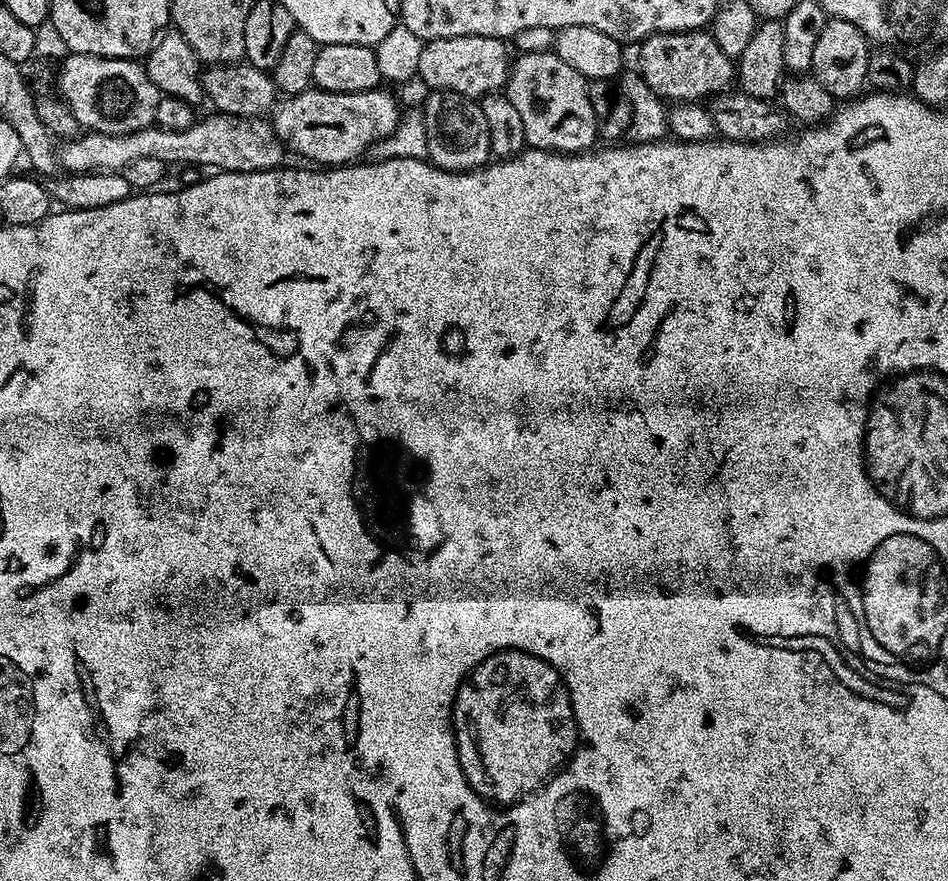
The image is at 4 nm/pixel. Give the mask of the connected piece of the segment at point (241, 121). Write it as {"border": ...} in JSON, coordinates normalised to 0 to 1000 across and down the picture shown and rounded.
{"border":[[[228,127],[216,134],[208,135],[196,148],[175,148],[168,143],[151,145],[137,152],[114,154],[110,150],[94,150],[73,158],[68,169],[62,169],[61,182],[68,186],[73,196],[104,196],[107,193],[130,193],[145,179],[167,179],[175,188],[210,188],[215,193],[231,193],[234,195],[275,195],[286,191],[294,191],[301,185],[302,169],[291,156],[291,149],[282,135],[269,132],[244,132],[237,127]]]}

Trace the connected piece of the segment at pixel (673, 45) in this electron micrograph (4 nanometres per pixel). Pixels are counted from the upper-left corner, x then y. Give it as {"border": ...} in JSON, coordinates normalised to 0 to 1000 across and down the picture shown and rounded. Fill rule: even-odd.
{"border":[[[746,35],[692,36],[674,47],[674,54],[675,87],[701,116],[738,116],[765,103],[771,96],[768,94],[773,94],[773,65],[762,61],[757,48]]]}

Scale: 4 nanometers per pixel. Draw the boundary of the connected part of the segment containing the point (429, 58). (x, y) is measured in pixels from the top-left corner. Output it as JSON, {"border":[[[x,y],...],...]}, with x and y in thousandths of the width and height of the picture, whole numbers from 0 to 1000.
{"border":[[[484,41],[483,43],[462,43],[450,47],[444,57],[439,85],[442,93],[448,95],[448,101],[461,104],[478,104],[505,111],[515,109],[519,104],[526,104],[535,96],[536,78],[538,76],[537,51],[525,43],[516,41]]]}

